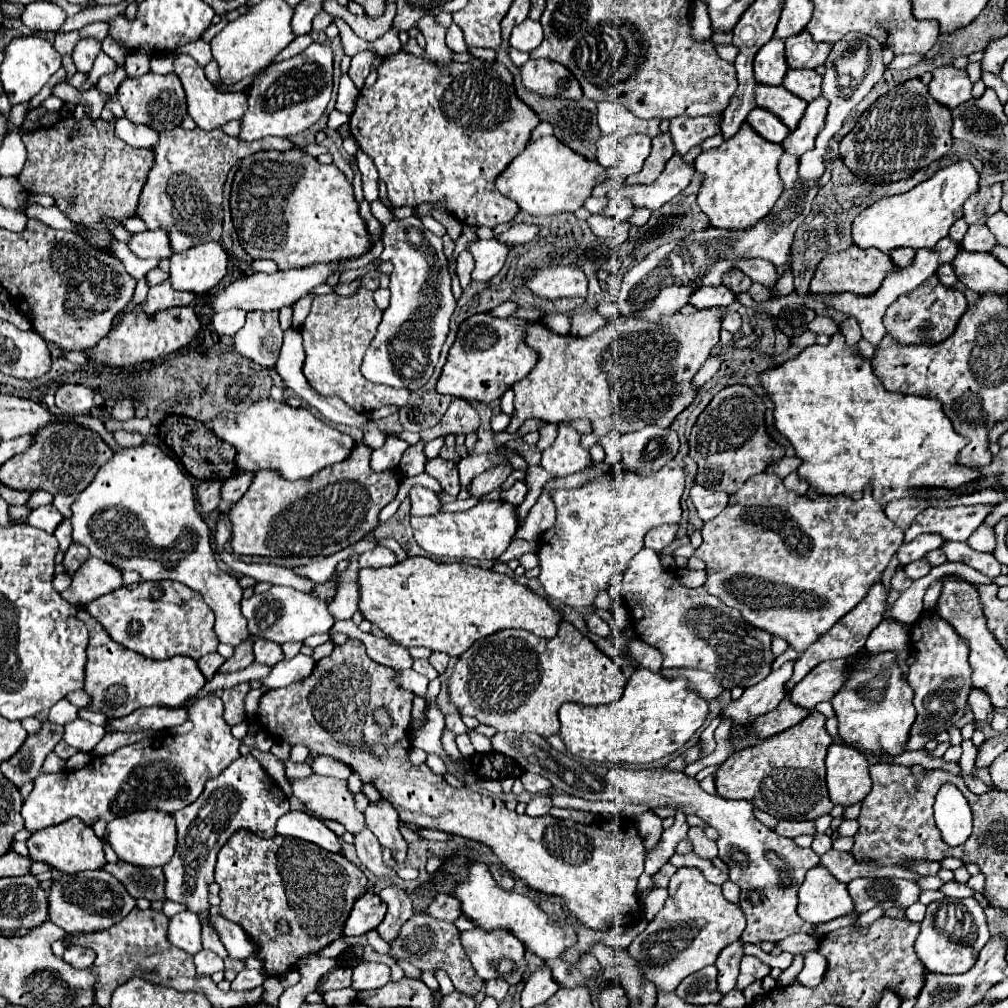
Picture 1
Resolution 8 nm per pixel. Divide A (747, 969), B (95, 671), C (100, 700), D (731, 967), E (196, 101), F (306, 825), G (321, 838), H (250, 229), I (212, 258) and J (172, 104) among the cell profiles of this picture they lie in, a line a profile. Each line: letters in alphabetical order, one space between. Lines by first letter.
A
B C
D
E
F G
H
I
J

